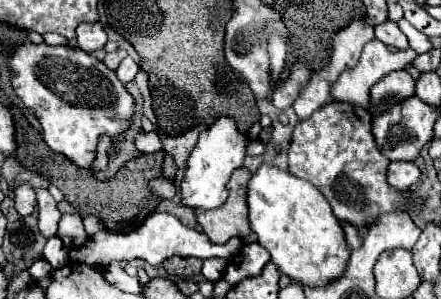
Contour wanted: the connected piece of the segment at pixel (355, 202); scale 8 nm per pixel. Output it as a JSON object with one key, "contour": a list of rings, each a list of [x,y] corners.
{"contour":[[[332,101],[294,127],[288,149],[290,173],[318,187],[340,221],[364,227],[374,223],[386,211],[400,209],[402,205],[406,209],[416,209],[424,201],[418,197],[414,205],[410,205],[410,193],[406,193],[402,201],[402,195],[386,183],[388,159],[380,155],[370,127],[372,115],[368,109]]]}

